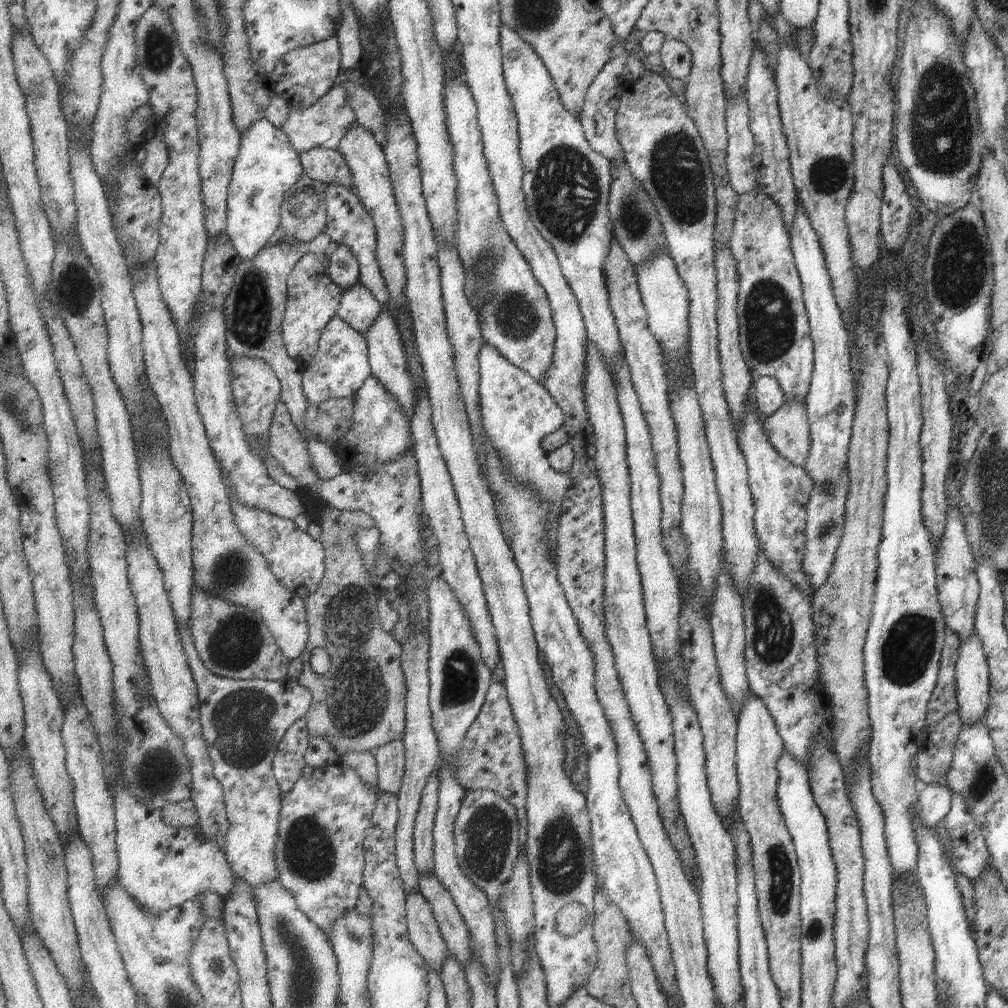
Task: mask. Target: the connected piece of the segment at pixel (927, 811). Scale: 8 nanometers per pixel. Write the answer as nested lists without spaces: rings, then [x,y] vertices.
[[[938,783],[920,784],[917,792],[917,801],[913,806],[916,814],[925,827],[935,828],[949,811],[952,794],[947,786]]]

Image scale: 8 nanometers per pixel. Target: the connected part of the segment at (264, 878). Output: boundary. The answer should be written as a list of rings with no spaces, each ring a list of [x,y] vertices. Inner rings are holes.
[[[191,624],[180,626],[180,636],[186,656],[188,657],[188,664],[192,669],[194,680],[198,687],[198,696],[200,698],[200,722],[202,725],[202,732],[206,744],[208,745],[209,755],[212,757],[214,763],[214,772],[216,778],[221,782],[224,789],[224,798],[226,801],[226,808],[228,809],[228,818],[230,823],[228,842],[226,844],[225,852],[227,861],[232,866],[233,873],[237,877],[241,877],[248,881],[253,888],[266,884],[270,881],[275,881],[278,878],[277,862],[276,862],[276,845],[280,833],[280,819],[282,810],[282,791],[280,790],[280,782],[277,781],[276,773],[274,772],[274,760],[280,751],[280,745],[284,740],[285,734],[297,723],[297,720],[306,717],[307,712],[312,708],[313,696],[312,693],[300,684],[299,680],[292,677],[286,678],[284,681],[267,681],[265,679],[231,679],[228,677],[219,677],[213,673],[211,669],[206,668],[204,661],[200,658],[200,653],[197,651],[194,635],[192,634]]]

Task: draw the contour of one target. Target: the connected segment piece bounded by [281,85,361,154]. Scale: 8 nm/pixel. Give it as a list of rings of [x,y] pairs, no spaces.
[[[338,85],[314,106],[308,107],[302,112],[293,109],[293,106],[290,106],[290,108],[289,119],[286,120],[281,129],[292,141],[292,146],[299,154],[318,147],[339,149],[346,133],[354,125],[361,125],[357,121],[355,112],[349,107],[346,91]]]

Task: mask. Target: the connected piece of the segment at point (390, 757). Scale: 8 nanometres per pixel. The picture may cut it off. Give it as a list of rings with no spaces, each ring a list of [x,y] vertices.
[[[403,738],[374,752],[378,763],[378,786],[381,793],[400,795],[406,774],[406,747]]]

